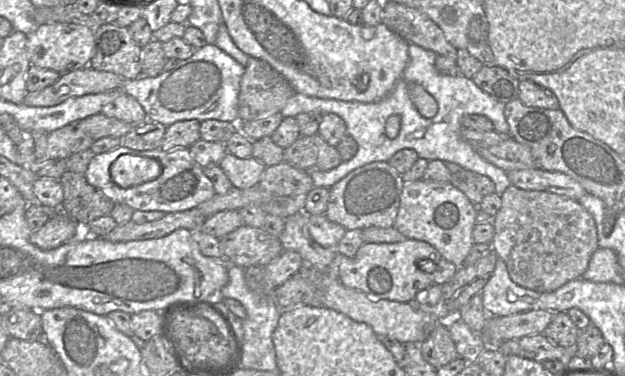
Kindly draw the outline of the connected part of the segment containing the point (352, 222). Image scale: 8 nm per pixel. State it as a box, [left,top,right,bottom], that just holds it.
[325,162,405,230]

